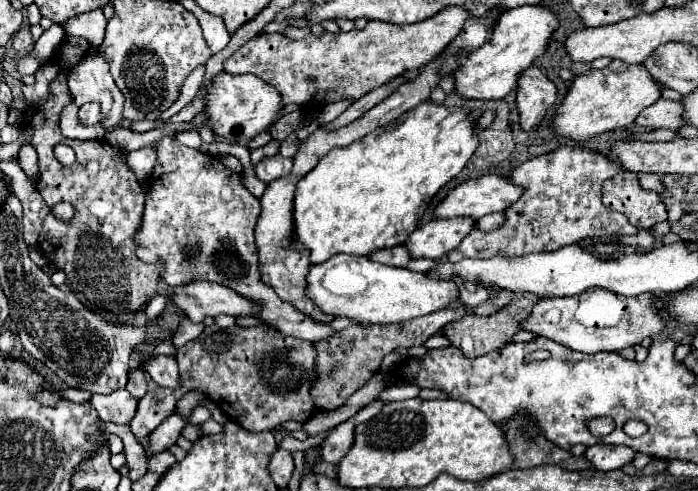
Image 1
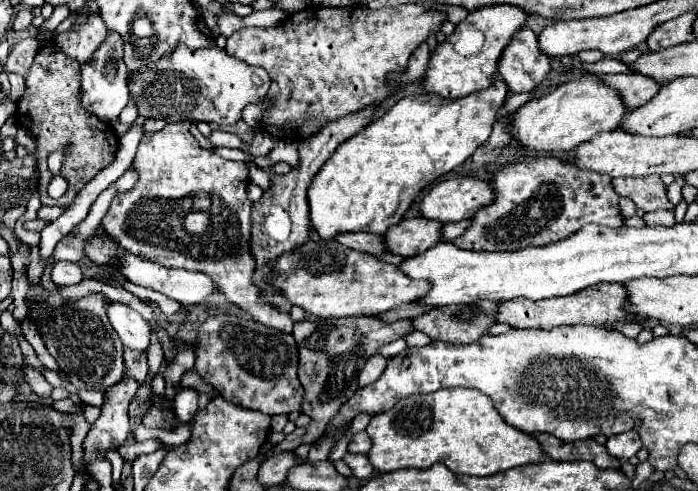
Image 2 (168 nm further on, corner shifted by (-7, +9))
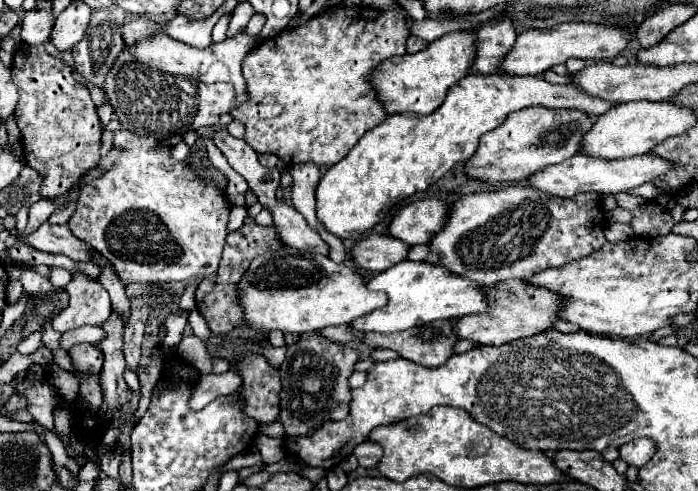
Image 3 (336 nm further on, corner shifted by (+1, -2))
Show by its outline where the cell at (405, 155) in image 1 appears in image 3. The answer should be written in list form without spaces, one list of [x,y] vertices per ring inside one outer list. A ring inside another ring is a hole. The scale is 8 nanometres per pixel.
[[[469,74],[447,92],[445,102],[433,114],[429,116],[417,116],[411,112],[391,114],[379,126],[369,130],[349,150],[349,154],[343,160],[333,164],[321,176],[319,186],[317,186],[317,220],[323,224],[327,232],[335,234],[341,240],[359,240],[365,232],[381,224],[387,216],[387,210],[391,210],[397,202],[401,202],[403,196],[407,198],[407,196],[427,190],[431,184],[443,178],[455,164],[467,162],[475,154],[479,138],[491,132],[493,128],[497,128],[499,124],[503,124],[507,114],[529,108],[529,106],[537,106],[537,104],[547,106],[547,108],[579,108],[595,116],[601,116],[603,112],[609,112],[611,108],[617,106],[617,104],[607,104],[607,100],[595,100],[595,96],[587,96],[585,92],[571,88],[571,84],[551,84],[535,76]]]

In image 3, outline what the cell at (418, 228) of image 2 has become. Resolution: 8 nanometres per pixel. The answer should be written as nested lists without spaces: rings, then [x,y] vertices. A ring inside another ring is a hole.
[[[373,234],[353,246],[357,266],[369,272],[385,272],[387,268],[407,260],[411,246],[389,234]]]

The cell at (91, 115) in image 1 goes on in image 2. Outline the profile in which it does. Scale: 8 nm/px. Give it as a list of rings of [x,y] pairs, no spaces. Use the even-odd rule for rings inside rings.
[[[107,31],[105,41],[95,49],[93,57],[81,65],[81,89],[83,89],[83,105],[87,111],[95,113],[103,123],[117,123],[117,117],[121,109],[129,101],[129,89],[127,89],[127,67],[123,61],[123,39],[115,31]]]

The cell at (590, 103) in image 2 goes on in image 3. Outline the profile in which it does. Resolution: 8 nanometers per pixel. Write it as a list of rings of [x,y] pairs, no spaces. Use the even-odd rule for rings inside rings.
[[[527,108],[513,112],[499,128],[481,136],[477,152],[467,162],[467,174],[489,182],[523,182],[531,172],[579,154],[579,144],[591,124],[593,118],[583,110]]]

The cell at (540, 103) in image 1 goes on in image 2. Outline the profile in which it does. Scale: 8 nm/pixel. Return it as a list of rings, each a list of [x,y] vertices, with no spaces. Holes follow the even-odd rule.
[[[521,27],[499,57],[497,71],[511,91],[533,91],[551,71],[549,59],[539,53],[535,37],[529,27]]]

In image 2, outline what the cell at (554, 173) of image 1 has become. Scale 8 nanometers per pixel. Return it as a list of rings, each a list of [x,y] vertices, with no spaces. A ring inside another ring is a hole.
[[[537,157],[507,165],[493,177],[491,187],[495,191],[495,201],[473,215],[471,225],[455,239],[459,249],[521,251],[525,247],[545,247],[561,241],[589,223],[613,229],[623,223],[619,195],[613,191],[611,177],[575,169],[571,161]]]

